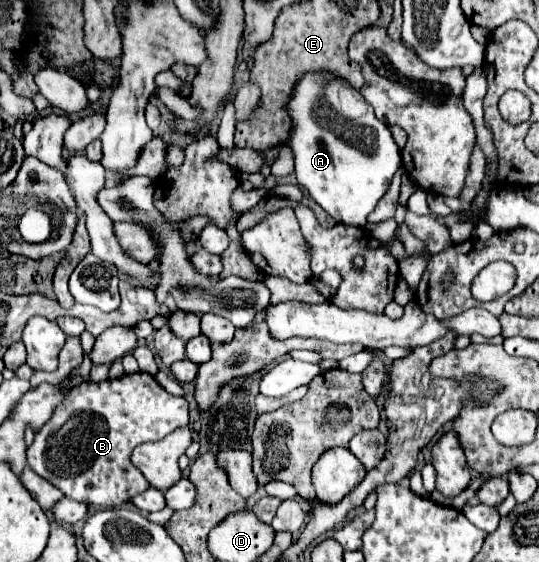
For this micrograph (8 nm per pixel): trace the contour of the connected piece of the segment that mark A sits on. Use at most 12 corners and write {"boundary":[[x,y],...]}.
{"boundary":[[305,72],[285,110],[299,186],[363,228],[401,150],[357,88]]}

